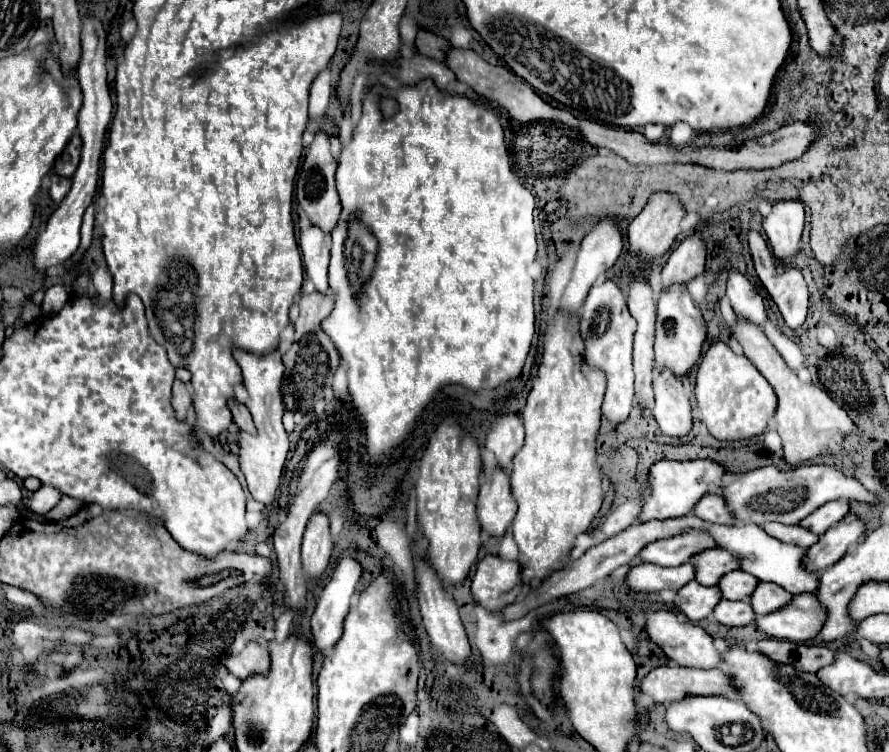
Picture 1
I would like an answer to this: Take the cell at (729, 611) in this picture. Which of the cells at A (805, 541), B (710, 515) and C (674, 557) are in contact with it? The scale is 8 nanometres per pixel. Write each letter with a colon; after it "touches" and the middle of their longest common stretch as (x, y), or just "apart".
A: apart
B: apart
C: apart

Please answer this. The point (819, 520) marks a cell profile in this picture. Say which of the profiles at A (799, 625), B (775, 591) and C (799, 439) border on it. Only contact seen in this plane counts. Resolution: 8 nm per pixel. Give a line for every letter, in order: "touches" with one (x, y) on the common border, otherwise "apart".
A: apart
B: apart
C: apart

